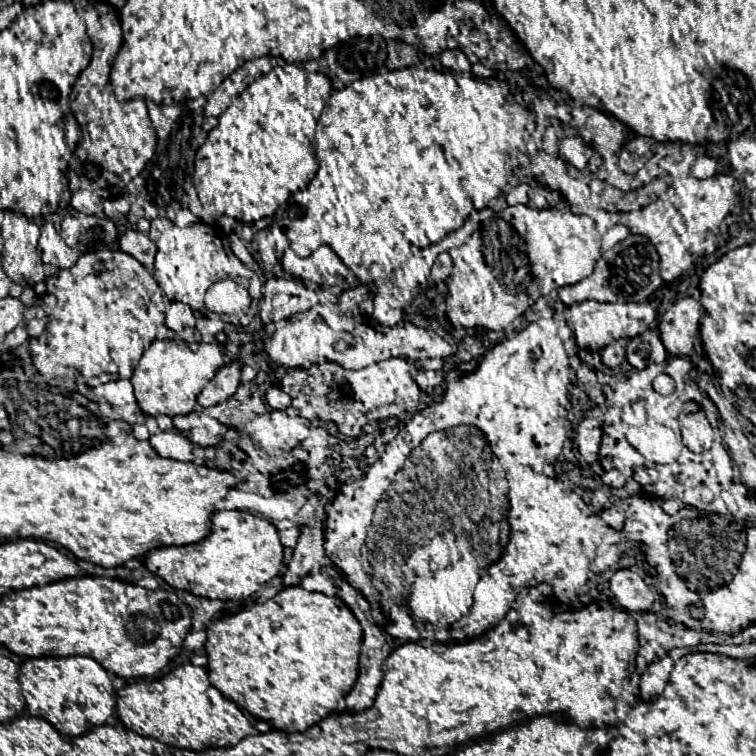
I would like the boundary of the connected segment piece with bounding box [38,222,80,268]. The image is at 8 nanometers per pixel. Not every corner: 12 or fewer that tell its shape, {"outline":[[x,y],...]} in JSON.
{"outline":[[42,226],[42,262],[72,266],[78,252],[58,238],[54,226]]}

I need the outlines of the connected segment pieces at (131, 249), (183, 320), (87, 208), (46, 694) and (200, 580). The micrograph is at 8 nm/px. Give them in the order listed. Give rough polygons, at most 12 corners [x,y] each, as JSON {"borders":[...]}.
{"borders":[[[130,228],[118,244],[146,268],[154,266],[156,244]],[[171,301],[165,324],[180,332],[196,324],[188,304]],[[78,190],[72,206],[78,212],[102,216],[100,196]],[[90,656],[30,658],[28,712],[62,736],[112,714],[108,670]],[[218,510],[198,544],[150,572],[176,590],[241,602],[276,578],[272,520]]]}

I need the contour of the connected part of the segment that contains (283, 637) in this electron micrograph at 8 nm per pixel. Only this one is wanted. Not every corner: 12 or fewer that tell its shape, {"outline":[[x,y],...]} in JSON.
{"outline":[[286,586],[214,620],[212,686],[304,732],[354,688],[362,628]]}

